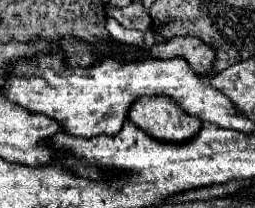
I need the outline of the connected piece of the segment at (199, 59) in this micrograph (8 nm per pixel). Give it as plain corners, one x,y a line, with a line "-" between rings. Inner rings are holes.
172,37
166,43
158,43
150,49
152,57
156,59
174,59
182,57
188,61
188,65
198,73
198,75
210,75
214,61
216,61
216,51
198,37

